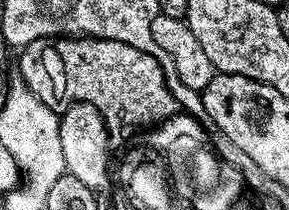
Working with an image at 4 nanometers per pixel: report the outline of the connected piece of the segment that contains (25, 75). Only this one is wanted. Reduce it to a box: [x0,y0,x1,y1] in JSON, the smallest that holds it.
[19,36,181,131]

